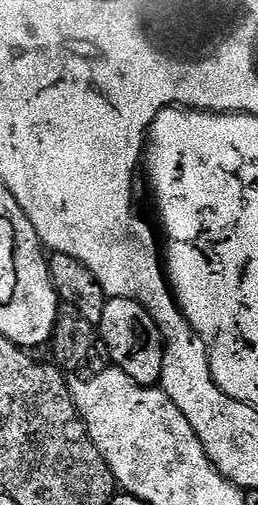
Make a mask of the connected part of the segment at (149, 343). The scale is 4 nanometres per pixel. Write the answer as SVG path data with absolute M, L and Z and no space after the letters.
M107 299L104 317L96 327L100 332L101 346L102 343L106 346L110 354L109 362L113 366L121 369L142 387L153 387L161 380L164 365L162 334L158 332L156 321L152 321L152 317L141 305L127 299Z

